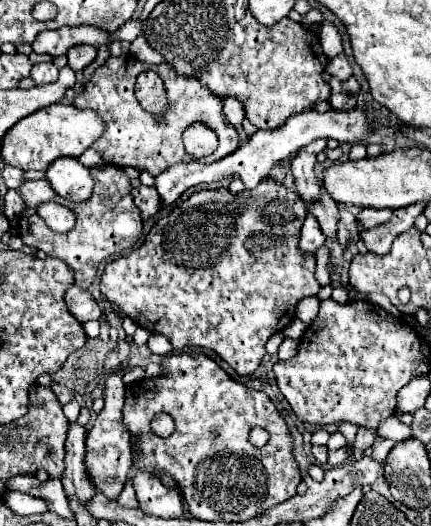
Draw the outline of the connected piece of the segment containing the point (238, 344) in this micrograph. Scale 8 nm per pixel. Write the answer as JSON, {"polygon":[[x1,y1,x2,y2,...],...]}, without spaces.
{"polygon":[[270,177,262,179,262,183,256,189,242,191,238,195,232,195,226,187,196,191,186,201,176,203,168,215,158,219,158,223,150,229,150,233,140,249,106,263,106,271,102,275,102,293,106,295,106,299,112,303,112,307,116,309,116,313,122,319,130,317,136,325,148,329,150,333,166,335,170,339,174,351,182,351,186,345,206,347,206,349,214,351,216,355,220,355,236,373,250,375,260,367,260,361,266,355,264,345,266,345,268,337,272,337,274,333,280,333,296,319,296,303,304,297,316,295,320,290,320,284,315,278,316,259,312,255,302,255,298,251,298,239,300,239,300,227,302,227,302,205,304,205,304,201,300,199,298,193,286,189,284,185,274,183,274,179,270,179]]}

